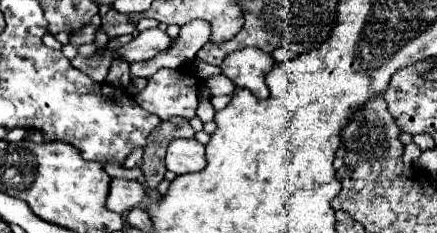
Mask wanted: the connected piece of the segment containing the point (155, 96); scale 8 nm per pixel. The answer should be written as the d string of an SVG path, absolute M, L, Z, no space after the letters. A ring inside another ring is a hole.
M162 68L148 78L148 86L136 94L136 102L160 120L172 116L184 116L190 120L196 116L198 84L200 80L196 76Z

